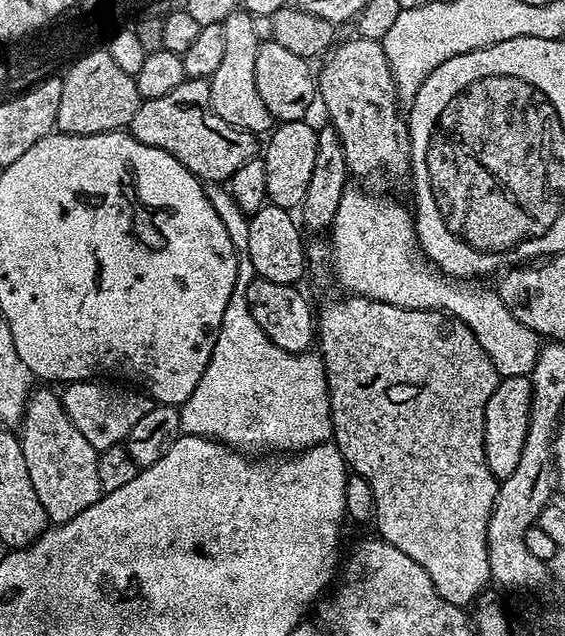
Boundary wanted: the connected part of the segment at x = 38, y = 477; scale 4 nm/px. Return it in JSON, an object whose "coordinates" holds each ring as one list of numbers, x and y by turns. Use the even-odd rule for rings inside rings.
{"coordinates":[[35,389,26,402,26,411,20,423,20,441,24,452,24,464,28,464,28,480,32,480,32,488,36,488,36,496,44,507,47,519,51,523,67,522,72,516,80,516,84,508,92,508,96,500,103,496,100,479,96,473,98,452,76,425,69,419,68,412,62,407,62,399,50,390]]}

